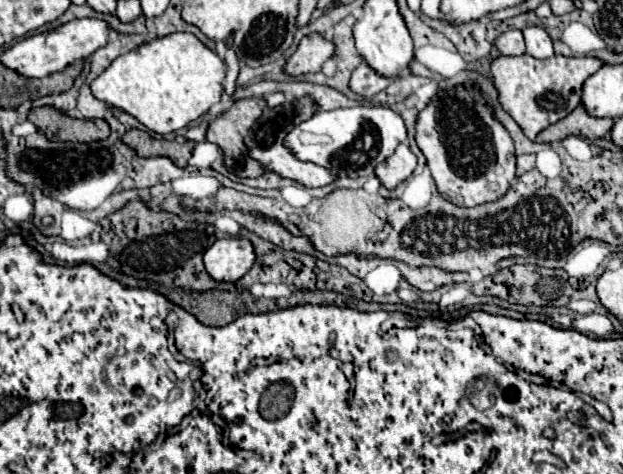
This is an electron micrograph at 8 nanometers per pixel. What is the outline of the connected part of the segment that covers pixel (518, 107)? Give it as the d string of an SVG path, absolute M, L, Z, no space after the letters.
M500 55L490 65L494 87L498 89L498 101L502 109L520 125L528 139L536 139L540 131L564 119L580 105L582 83L602 67L602 61L594 57L564 57L554 55L550 59L534 59L530 55L506 57Z

